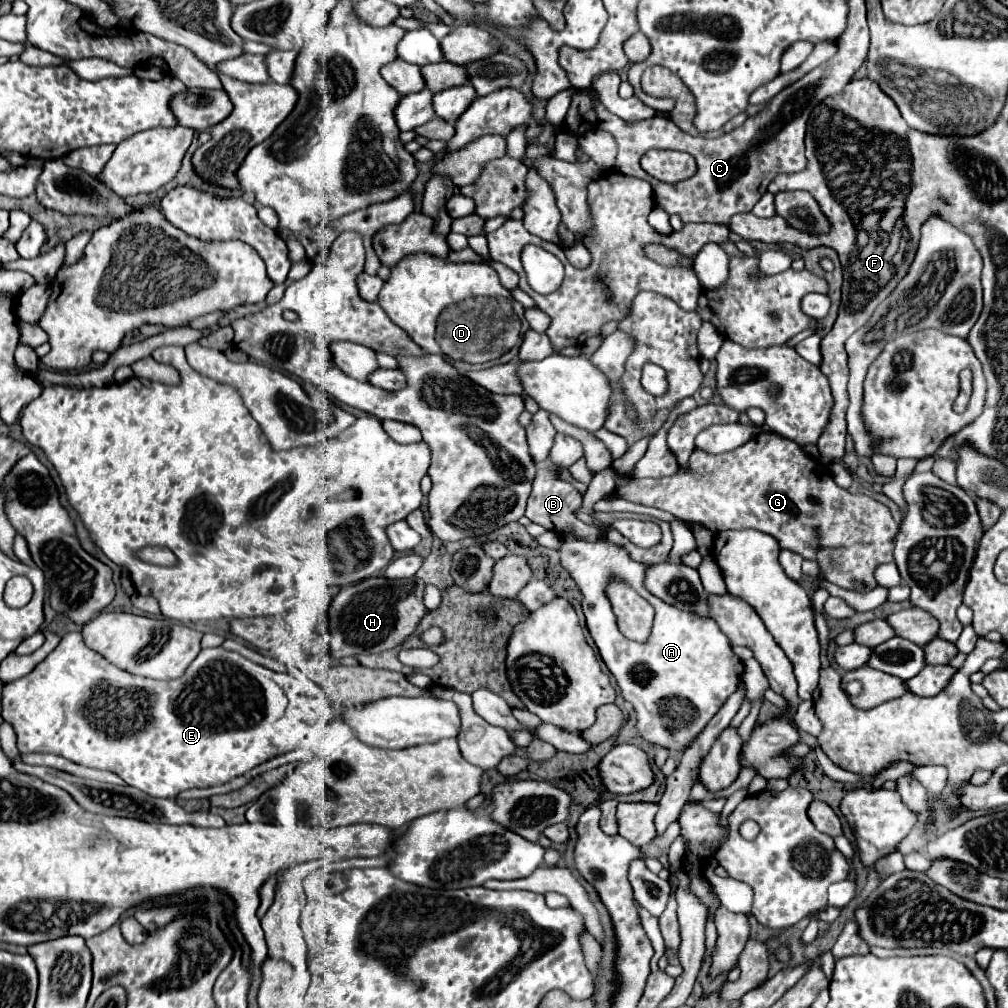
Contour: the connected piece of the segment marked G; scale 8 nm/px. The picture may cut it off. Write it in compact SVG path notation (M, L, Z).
M761 431L741 447L719 455L695 449L689 463L691 471L679 469L677 475L659 479L629 479L629 483L619 485L615 491L627 501L669 511L675 517L689 523L699 523L713 533L727 529L755 529L767 533L779 541L781 549L789 549L793 553L799 553L803 559L815 561L819 565L819 573L829 583L835 583L837 587L847 591L865 593L875 589L875 569L883 563L893 561L899 523L895 523L891 511L869 495L841 489L833 481L833 477L829 479L829 483L823 483L827 469L817 459L809 457L795 441L779 433Z

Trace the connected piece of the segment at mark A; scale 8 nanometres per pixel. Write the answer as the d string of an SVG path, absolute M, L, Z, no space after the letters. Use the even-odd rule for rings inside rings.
M569 535L569 537L565 537L565 541L559 549L559 555L561 555L561 565L571 573L571 577L575 579L575 583L579 585L579 589L583 593L583 613L587 617L587 629L589 629L589 633L591 633L591 637L593 637L593 641L599 649L599 655L605 661L605 665L609 667L609 671L615 675L623 697L637 711L637 731L639 731L639 735L653 745L667 747L671 753L685 751L689 747L689 743L709 723L711 715L715 715L715 711L719 711L719 707L727 701L727 697L737 691L737 685L741 681L743 661L737 655L733 655L727 635L717 627L717 623L713 619L705 619L705 617L699 617L699 615L693 615L693 613L689 615L681 609L675 609L673 605L667 605L665 601L661 601L653 593L649 593L645 589L645 583L643 583L647 565L633 561L623 549L619 549L615 545L609 545L609 543L603 543L603 541L587 543L587 541L579 541L577 537ZM609 577L623 579L643 599L647 599L653 605L655 623L653 623L653 631L651 631L651 637L649 637L647 643L639 645L635 641L625 639L619 633L617 623L615 623L615 613L611 609L609 599L605 597L605 585L607 585Z

